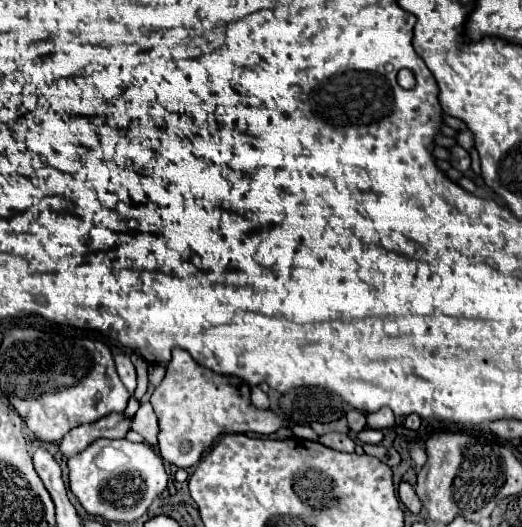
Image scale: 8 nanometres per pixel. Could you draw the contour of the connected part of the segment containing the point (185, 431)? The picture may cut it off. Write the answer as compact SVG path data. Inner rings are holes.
M174 349L172 361L166 367L166 377L154 389L150 403L160 421L158 447L162 459L178 465L192 467L200 461L202 453L224 433L276 433L282 427L290 427L294 437L318 441L318 435L304 425L296 425L270 409L258 409L250 401L250 385L236 381L228 375L218 375L212 369L198 365L188 351Z

